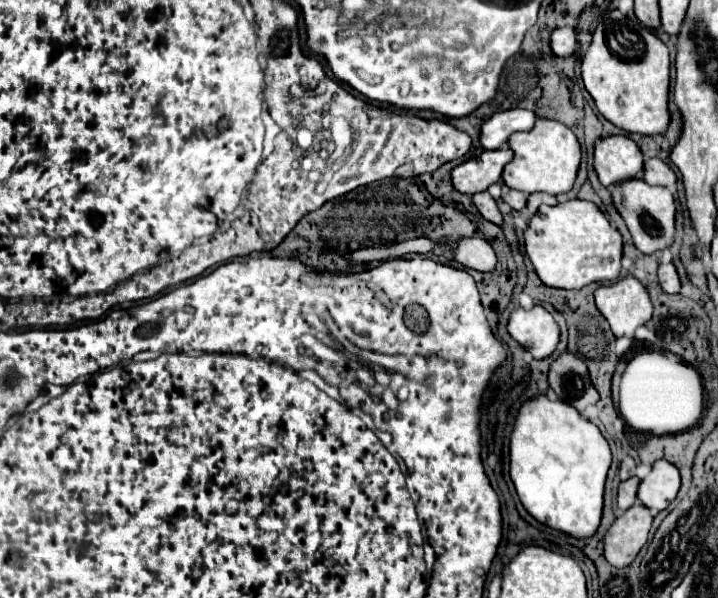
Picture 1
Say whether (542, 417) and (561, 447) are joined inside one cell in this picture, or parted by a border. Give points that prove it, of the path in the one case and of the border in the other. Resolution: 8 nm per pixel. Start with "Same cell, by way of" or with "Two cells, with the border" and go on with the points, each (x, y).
Same cell, by way of (556, 429)

